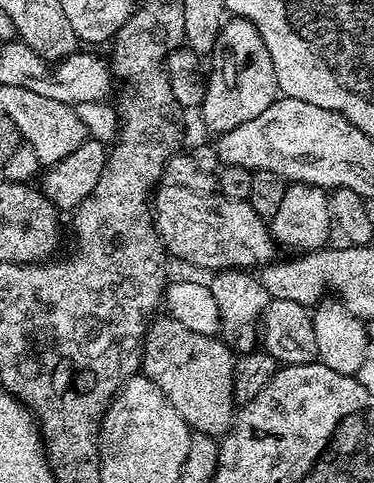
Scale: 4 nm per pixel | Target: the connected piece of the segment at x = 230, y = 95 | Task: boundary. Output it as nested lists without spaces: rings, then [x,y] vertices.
[[[237,17],[223,24],[220,34],[220,65],[207,78],[206,91],[198,113],[214,135],[231,131],[245,121],[252,121],[268,109],[279,96],[275,63],[254,23]]]

